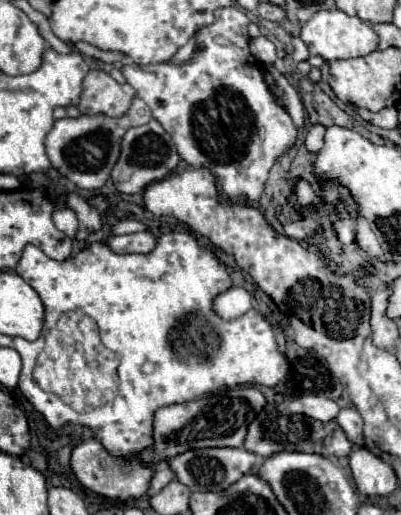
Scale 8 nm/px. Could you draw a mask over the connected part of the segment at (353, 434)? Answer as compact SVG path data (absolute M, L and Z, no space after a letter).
M344 407L340 411L340 415L336 417L336 421L346 431L346 435L348 435L350 441L354 441L356 445L362 445L364 443L362 441L362 425L364 425L364 421L362 421L360 413L354 407Z

